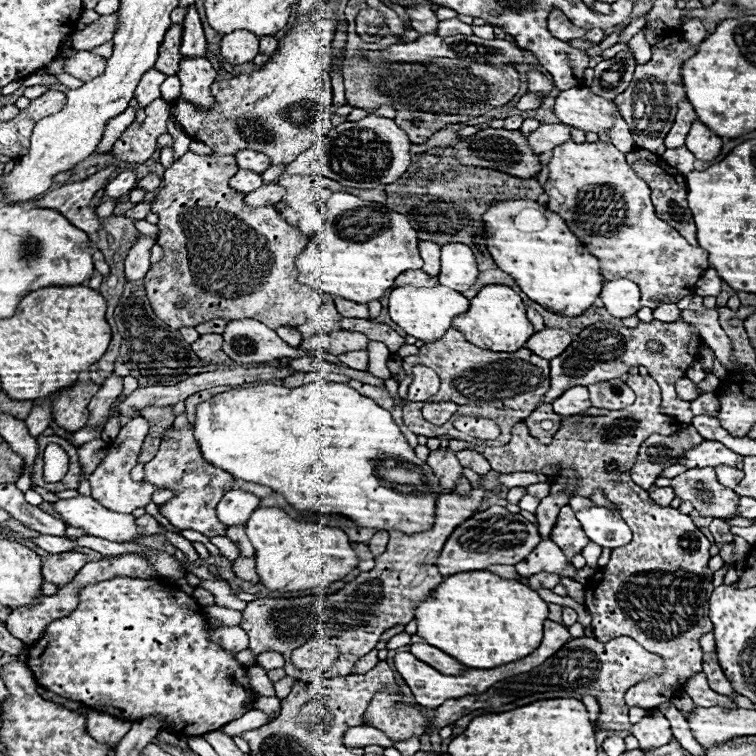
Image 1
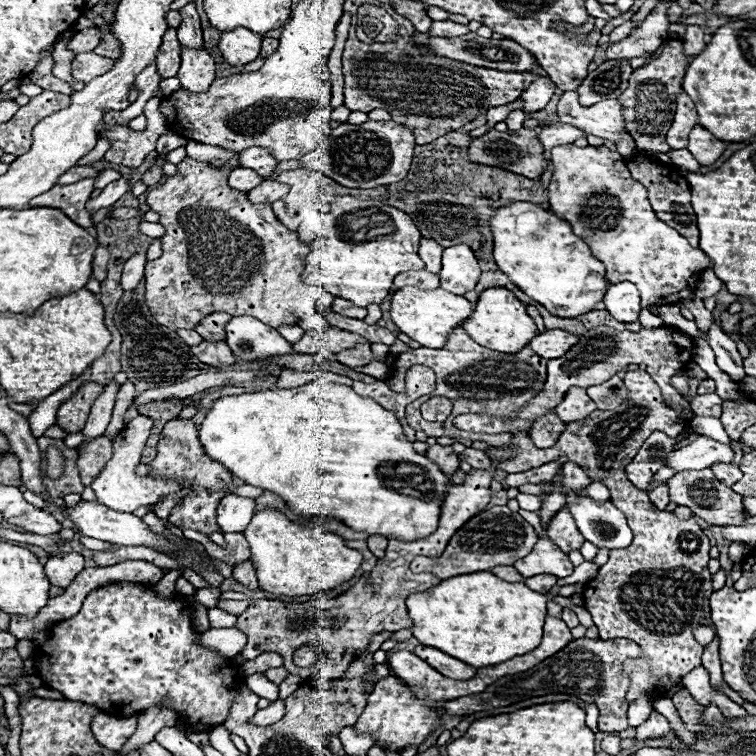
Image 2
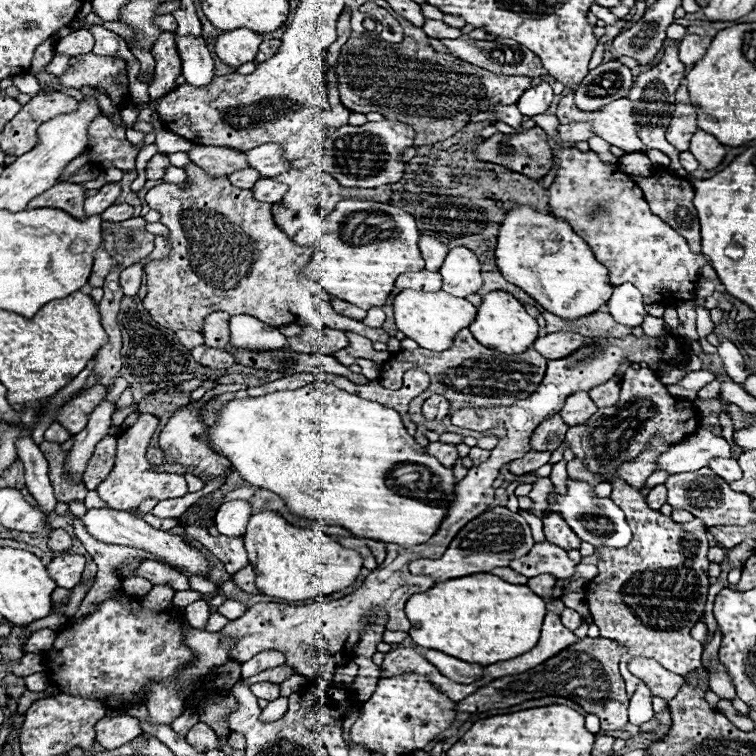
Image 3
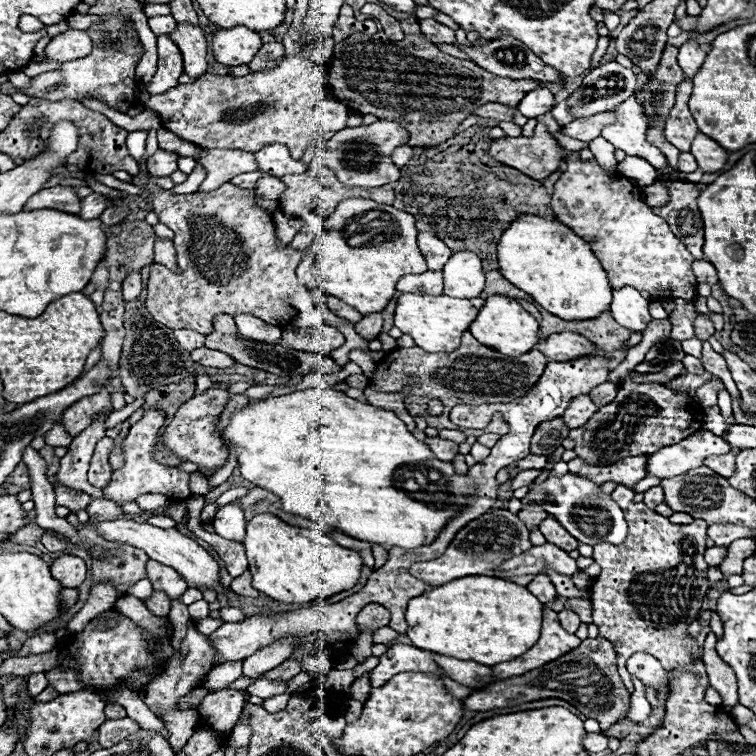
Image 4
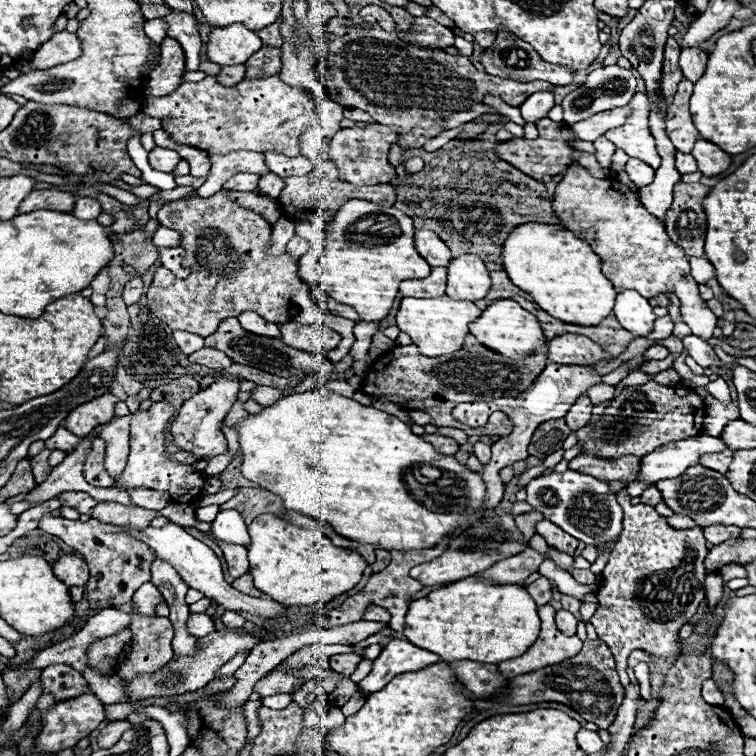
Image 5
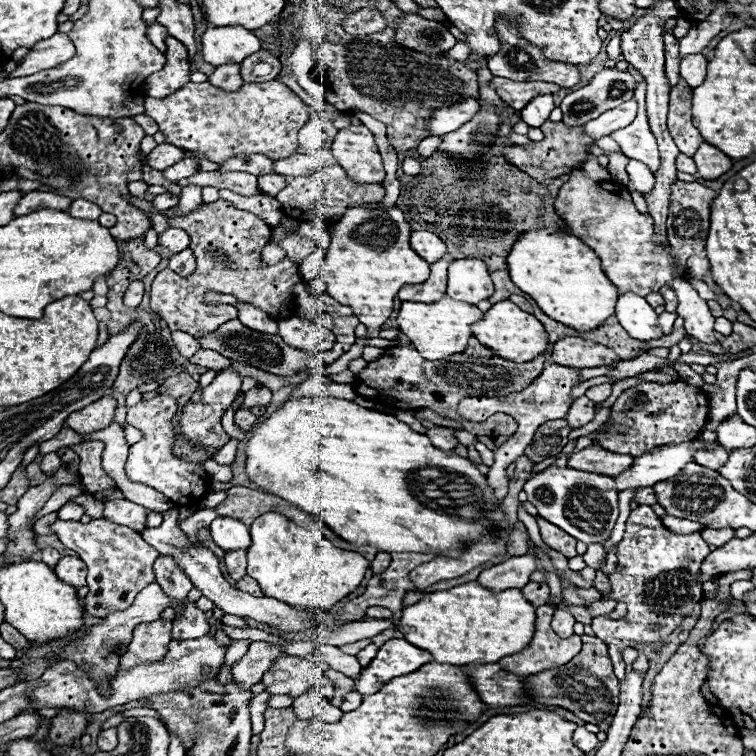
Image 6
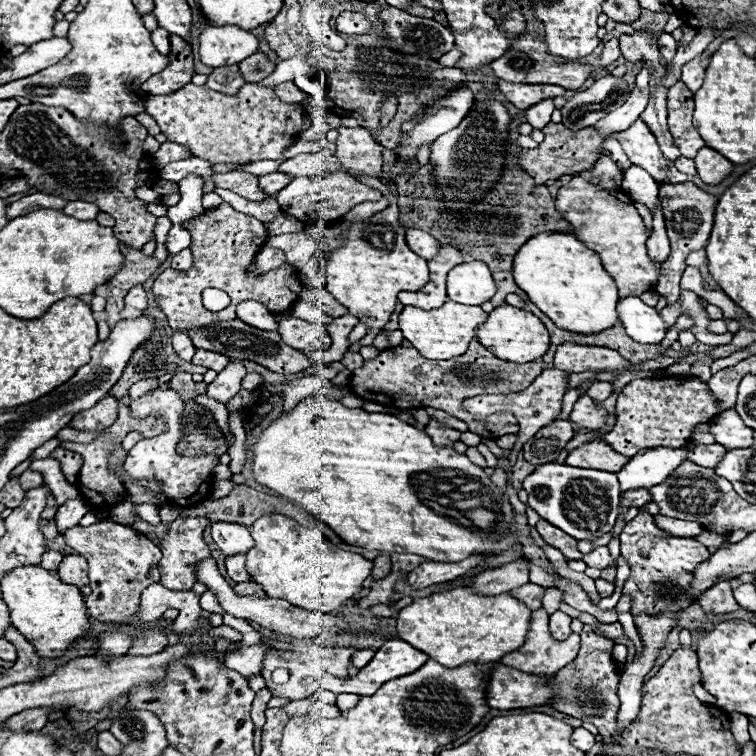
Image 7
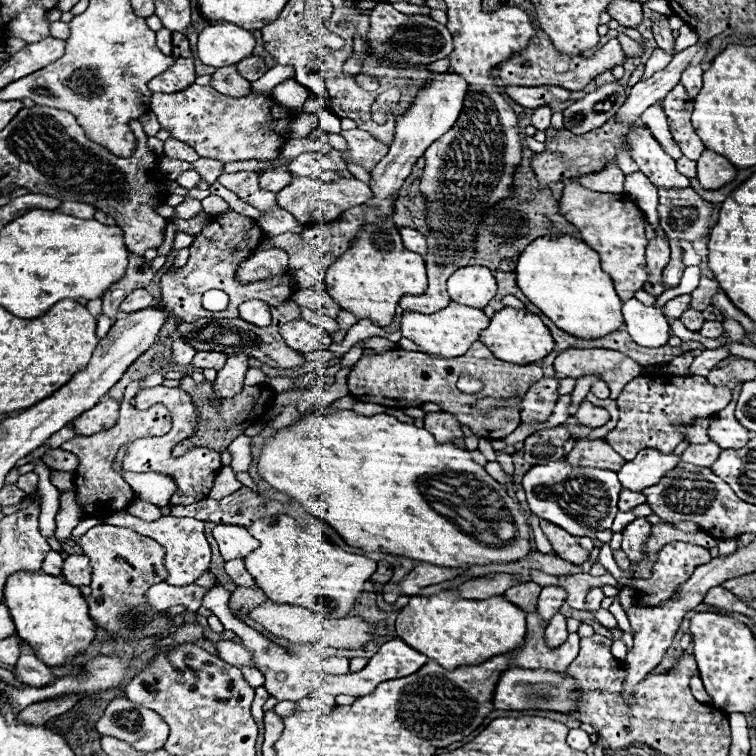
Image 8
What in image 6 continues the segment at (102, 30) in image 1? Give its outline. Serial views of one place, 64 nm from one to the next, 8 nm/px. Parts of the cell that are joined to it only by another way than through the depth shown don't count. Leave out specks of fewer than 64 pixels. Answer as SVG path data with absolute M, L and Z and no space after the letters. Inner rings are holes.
M54 34L52 38L34 44L34 48L30 48L30 52L18 62L16 70L6 74L6 78L20 78L20 76L36 74L40 70L48 70L64 60L70 60L74 54L76 48L68 38L68 34Z

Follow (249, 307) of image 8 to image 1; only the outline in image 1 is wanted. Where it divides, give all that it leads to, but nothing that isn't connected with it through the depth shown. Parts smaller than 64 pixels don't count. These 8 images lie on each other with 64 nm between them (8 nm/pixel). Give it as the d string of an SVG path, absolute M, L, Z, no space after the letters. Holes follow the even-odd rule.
M252 318L230 320L222 336L224 336L224 352L228 352L228 356L232 356L232 360L238 364L313 356L309 351L292 348L276 334L276 330Z

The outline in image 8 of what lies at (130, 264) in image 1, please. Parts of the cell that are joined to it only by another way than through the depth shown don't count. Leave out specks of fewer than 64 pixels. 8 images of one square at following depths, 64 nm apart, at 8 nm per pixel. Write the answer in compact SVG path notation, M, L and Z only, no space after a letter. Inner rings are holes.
M136 290L136 292L132 292L132 294L128 294L126 296L126 300L120 304L120 312L136 312L136 310L140 310L140 308L148 308L148 306L152 306L152 302L154 302L154 298L152 298L152 294L148 294L148 290Z

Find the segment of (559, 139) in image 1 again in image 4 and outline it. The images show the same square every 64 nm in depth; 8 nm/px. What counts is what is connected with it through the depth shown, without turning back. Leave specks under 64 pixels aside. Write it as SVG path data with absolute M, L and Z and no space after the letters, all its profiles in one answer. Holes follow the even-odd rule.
M606 112L606 114L594 114L594 116L588 116L588 118L578 118L578 120L572 120L570 124L566 124L562 128L562 132L570 138L576 138L576 140L582 140L582 142L590 142L594 140L596 136L600 136L600 130L602 126L606 124L612 124L616 120L614 114Z

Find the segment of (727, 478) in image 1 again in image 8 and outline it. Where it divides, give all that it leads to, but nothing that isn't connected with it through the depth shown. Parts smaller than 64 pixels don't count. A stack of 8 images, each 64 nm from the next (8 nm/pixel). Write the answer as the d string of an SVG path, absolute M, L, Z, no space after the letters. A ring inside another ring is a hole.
M690 444L684 454L682 454L682 460L688 462L688 464L696 464L696 466L706 466L708 464L714 464L716 462L716 456L720 454L720 446L718 444Z

